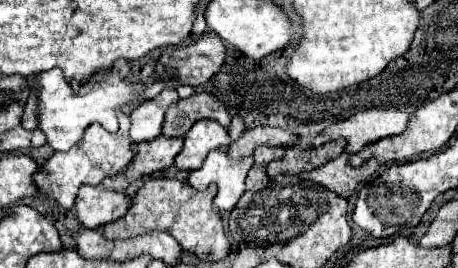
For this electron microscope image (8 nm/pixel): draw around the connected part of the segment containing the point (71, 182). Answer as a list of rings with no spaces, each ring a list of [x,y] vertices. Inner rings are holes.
[[[123,113],[119,115],[117,133],[109,133],[101,125],[89,125],[89,129],[85,129],[85,133],[77,145],[73,145],[65,153],[53,153],[47,159],[47,163],[35,173],[37,189],[41,193],[53,197],[61,207],[71,209],[81,185],[99,185],[105,177],[117,175],[121,169],[127,167],[127,163],[133,157],[133,149],[131,149],[133,141],[129,137],[129,125],[131,125],[131,121]]]

